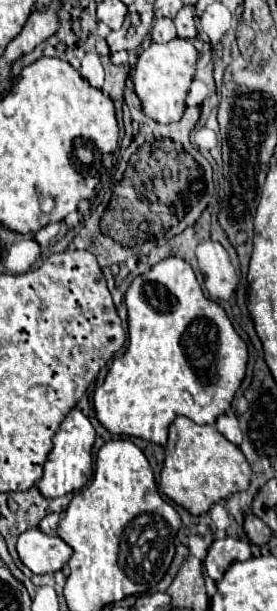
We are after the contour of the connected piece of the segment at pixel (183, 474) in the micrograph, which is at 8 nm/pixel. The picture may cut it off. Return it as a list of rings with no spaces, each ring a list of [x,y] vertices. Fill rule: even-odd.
[[[178,416],[168,430],[166,460],[160,474],[162,492],[190,514],[200,516],[210,510],[212,504],[228,498],[230,494],[244,492],[250,484],[250,466],[236,444],[226,440],[214,424],[196,424],[186,416]]]

